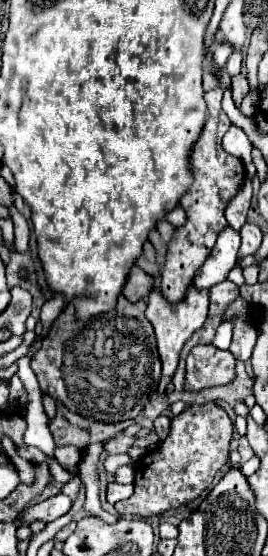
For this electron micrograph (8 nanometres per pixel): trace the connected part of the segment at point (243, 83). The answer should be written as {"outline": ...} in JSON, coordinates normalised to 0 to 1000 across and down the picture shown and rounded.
{"outline":[[[888,133],[866,140],[866,176],[873,176],[873,187],[888,191],[903,183],[903,176],[925,169],[933,155],[925,155],[925,144],[910,133]]]}

